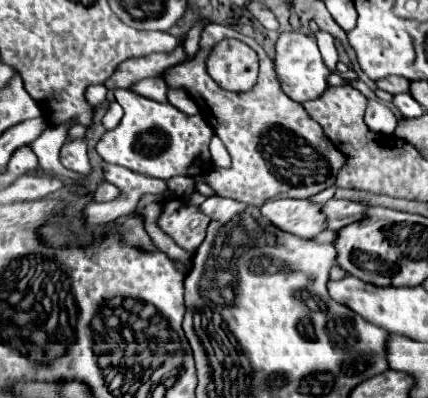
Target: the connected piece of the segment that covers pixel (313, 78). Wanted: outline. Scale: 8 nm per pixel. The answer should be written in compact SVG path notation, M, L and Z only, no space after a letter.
M291 30L291 32L281 32L277 42L275 42L275 74L279 78L281 90L295 102L303 104L307 100L319 98L323 94L323 90L327 88L327 76L331 74L327 70L327 66L321 60L317 42L313 36L307 36L299 30Z

